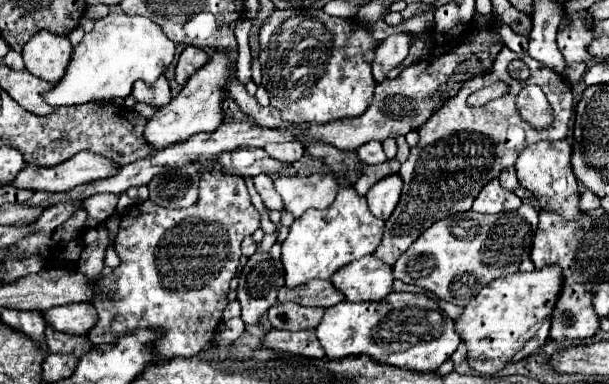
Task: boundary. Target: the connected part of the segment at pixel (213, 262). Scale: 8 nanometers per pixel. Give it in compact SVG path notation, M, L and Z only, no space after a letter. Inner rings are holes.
M220 170L202 172L200 198L194 206L170 210L146 200L132 206L114 238L120 266L110 276L98 280L112 288L118 300L94 300L98 324L90 330L92 344L106 342L106 324L126 320L126 330L162 328L164 336L156 344L158 356L194 356L214 340L222 312L228 304L230 280L236 276L242 256L240 244L260 228L260 214L250 202L244 178Z

